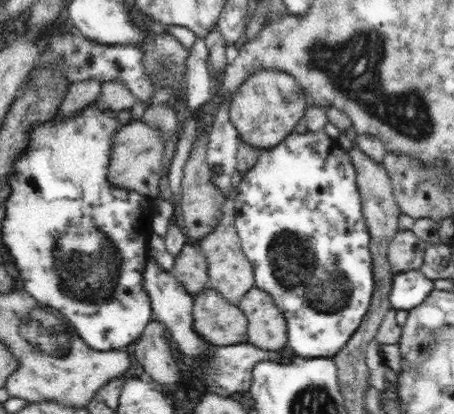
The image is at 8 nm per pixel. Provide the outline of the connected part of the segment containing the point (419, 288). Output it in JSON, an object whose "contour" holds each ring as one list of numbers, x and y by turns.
{"contour":[[420,270,397,272,392,279,389,299,394,310,409,311,423,303,435,290,433,279,429,279]]}

